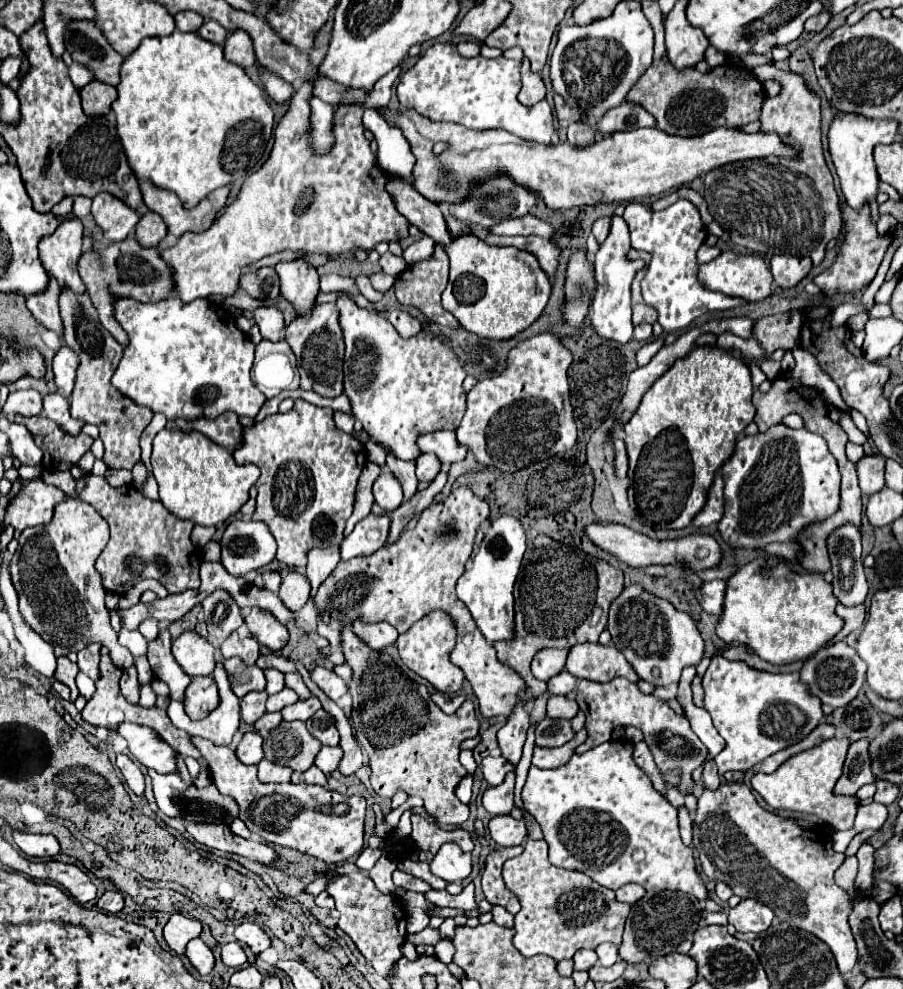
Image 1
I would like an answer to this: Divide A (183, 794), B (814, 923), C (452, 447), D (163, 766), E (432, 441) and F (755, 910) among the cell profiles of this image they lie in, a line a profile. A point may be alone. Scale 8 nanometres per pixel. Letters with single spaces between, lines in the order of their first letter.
A
B
C E
D
F

